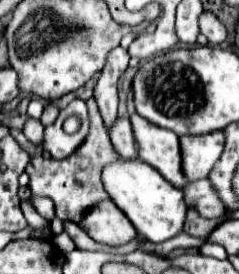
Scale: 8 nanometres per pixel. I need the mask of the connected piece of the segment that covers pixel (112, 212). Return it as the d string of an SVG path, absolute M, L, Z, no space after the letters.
M105 199L91 207L83 215L79 227L91 239L105 245L125 245L137 237L133 223L127 221L127 215L111 199Z

